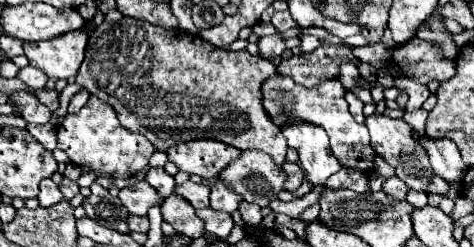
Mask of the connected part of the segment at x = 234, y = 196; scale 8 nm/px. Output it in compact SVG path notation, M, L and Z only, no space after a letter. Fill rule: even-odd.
M217 178L217 182L211 186L211 208L215 210L233 214L239 208L241 200L243 198L231 186L227 186L221 178Z

